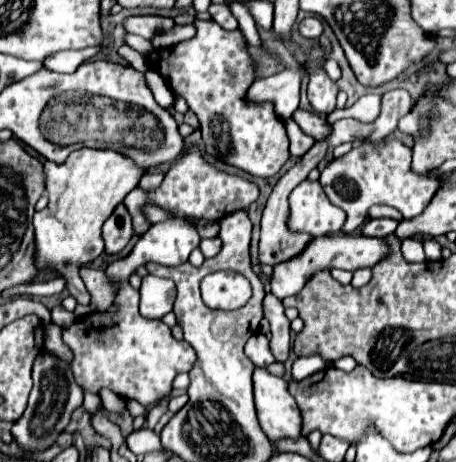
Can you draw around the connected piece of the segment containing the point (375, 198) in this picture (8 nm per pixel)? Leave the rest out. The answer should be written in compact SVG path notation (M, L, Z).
M388 139L382 143L364 143L360 149L352 149L350 153L346 153L344 157L332 159L324 171L320 173L320 185L324 187L324 193L328 195L328 199L338 205L340 209L346 211L346 223L342 227L344 233L352 233L354 229L362 227L368 219L368 209L372 205L390 205L400 209L400 213L404 215L404 219L412 219L418 213L424 211L424 207L430 203L432 195L438 189L438 179L430 179L428 175L416 175L410 171L410 159L412 159L412 149L406 147L402 141L398 139Z

